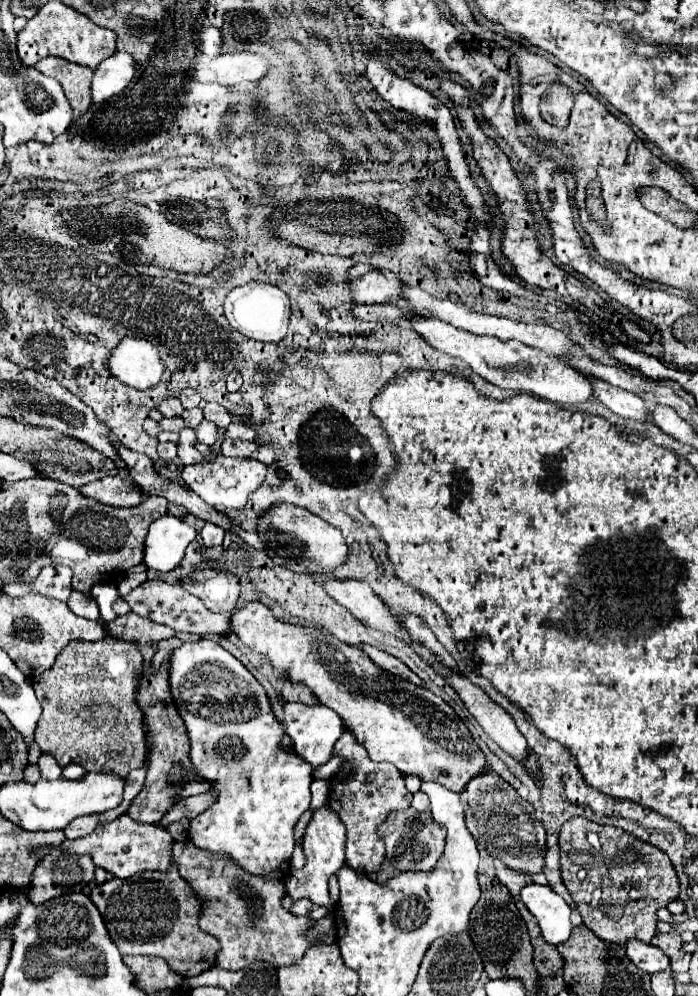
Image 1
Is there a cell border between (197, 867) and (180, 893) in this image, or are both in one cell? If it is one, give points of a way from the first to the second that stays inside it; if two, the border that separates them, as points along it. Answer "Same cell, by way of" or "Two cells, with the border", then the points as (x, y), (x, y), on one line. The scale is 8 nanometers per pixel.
Two cells, with the border (176, 864), (182, 879), (185, 879), (186, 883), (189, 883), (190, 887), (193, 888), (195, 894), (201, 898)

